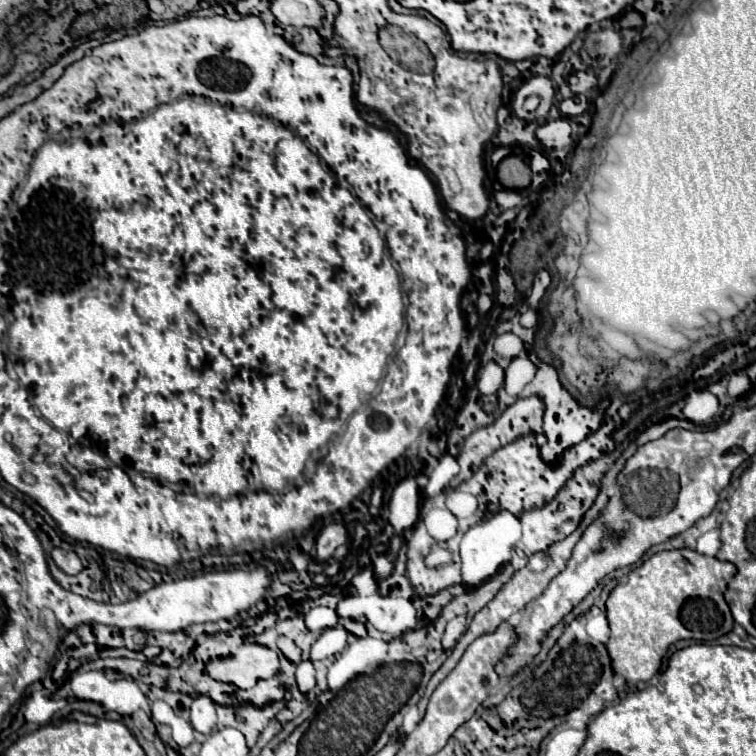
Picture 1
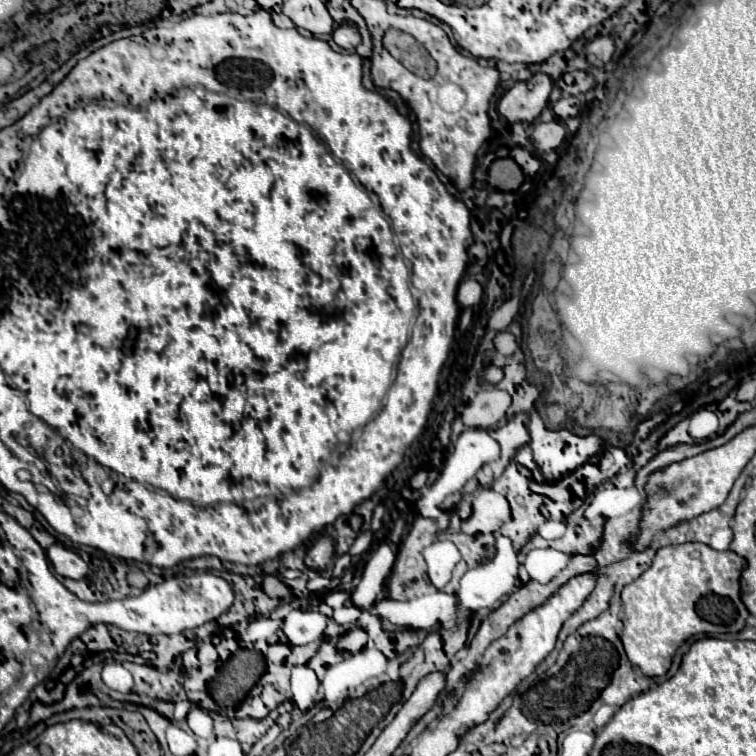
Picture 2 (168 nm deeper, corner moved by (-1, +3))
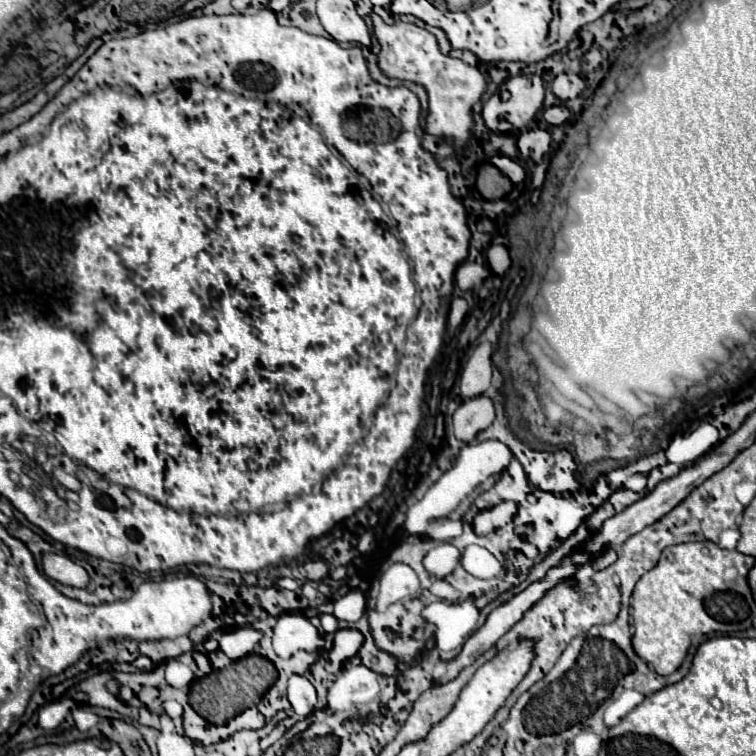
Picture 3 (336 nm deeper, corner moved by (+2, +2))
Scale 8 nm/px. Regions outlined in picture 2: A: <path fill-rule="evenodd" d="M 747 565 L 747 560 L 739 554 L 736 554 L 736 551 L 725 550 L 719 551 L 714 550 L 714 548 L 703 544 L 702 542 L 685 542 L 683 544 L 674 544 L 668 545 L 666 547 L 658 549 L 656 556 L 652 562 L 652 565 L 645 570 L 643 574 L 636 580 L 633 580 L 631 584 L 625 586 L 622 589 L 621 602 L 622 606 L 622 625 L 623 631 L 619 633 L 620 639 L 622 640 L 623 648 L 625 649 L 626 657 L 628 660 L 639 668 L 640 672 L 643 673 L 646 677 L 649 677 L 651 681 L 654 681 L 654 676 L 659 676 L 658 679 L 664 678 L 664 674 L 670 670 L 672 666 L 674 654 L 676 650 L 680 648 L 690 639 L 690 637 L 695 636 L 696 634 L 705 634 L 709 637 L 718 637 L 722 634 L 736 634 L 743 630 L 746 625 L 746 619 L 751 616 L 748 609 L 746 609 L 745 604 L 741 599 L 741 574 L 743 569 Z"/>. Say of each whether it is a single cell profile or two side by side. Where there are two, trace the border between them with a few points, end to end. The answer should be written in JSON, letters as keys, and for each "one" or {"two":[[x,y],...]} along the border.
{"A":"one"}

